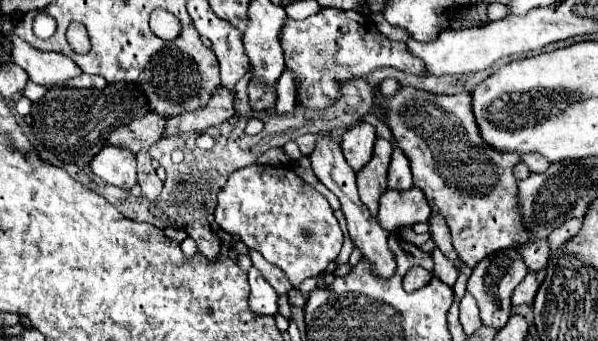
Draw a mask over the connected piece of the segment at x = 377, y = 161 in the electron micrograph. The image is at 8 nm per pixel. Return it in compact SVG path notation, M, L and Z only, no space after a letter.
M378 138L374 146L374 158L362 170L356 172L360 202L364 202L364 206L370 210L374 218L378 216L378 198L388 188L386 176L388 176L390 154L392 154L392 144L384 138Z

